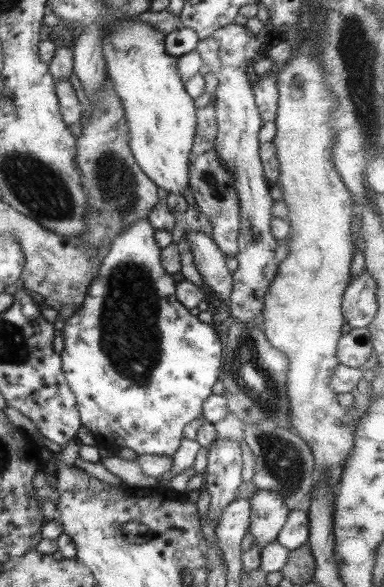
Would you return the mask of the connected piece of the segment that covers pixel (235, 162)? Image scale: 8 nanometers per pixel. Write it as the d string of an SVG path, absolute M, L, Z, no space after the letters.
M229 24L215 30L204 40L198 40L197 53L201 63L207 66L209 74L217 80L215 88L215 120L217 134L215 148L223 168L231 174L233 186L238 194L241 217L237 235L237 252L234 257L237 268L232 272L231 294L228 296L229 312L235 323L257 325L261 322L261 307L265 291L275 276L277 267L273 262L273 250L277 248L271 236L269 219L272 217L269 208L273 201L269 196L269 187L263 181L263 172L258 155L257 132L262 120L254 104L251 81L245 74L249 64L262 50L261 41L253 36L244 26Z

